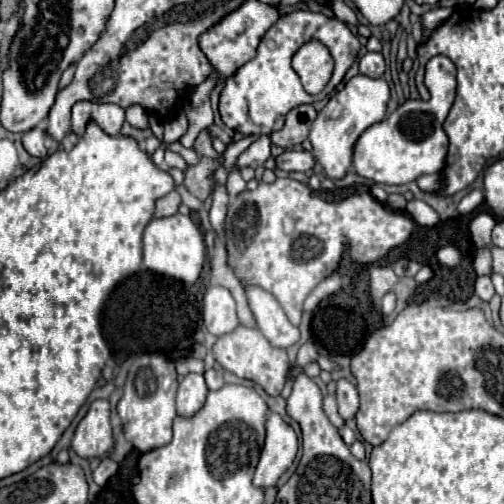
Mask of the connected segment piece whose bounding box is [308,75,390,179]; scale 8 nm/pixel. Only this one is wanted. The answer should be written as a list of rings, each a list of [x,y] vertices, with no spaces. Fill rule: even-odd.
[[[354,75],[350,81],[344,83],[342,89],[338,89],[326,107],[318,113],[316,121],[310,127],[310,143],[312,153],[316,161],[324,167],[326,175],[330,179],[342,179],[348,175],[352,167],[352,151],[358,141],[358,137],[374,123],[380,123],[386,117],[386,107],[390,101],[390,87],[388,83],[378,77],[366,77],[366,75]]]

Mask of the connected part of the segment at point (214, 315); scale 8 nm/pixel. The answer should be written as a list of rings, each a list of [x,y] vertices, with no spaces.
[[[212,285],[206,295],[204,295],[204,309],[202,309],[202,319],[206,329],[220,337],[224,333],[230,333],[238,325],[238,315],[236,315],[236,301],[232,293],[226,287]]]

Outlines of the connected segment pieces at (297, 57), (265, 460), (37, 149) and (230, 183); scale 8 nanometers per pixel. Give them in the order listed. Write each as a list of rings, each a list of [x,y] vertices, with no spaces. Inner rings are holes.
[[[318,41],[302,45],[292,57],[291,65],[308,93],[320,93],[334,69],[330,51]]]
[[[278,415],[266,417],[266,443],[262,447],[260,463],[254,473],[256,487],[274,487],[280,475],[292,465],[298,451],[298,439],[294,429]]]
[[[34,127],[34,129],[26,131],[26,133],[22,133],[22,145],[24,145],[24,149],[26,149],[32,157],[44,159],[44,157],[48,155],[44,141],[46,141],[46,133],[44,133],[44,129],[40,129],[40,127]]]
[[[233,169],[230,171],[225,187],[232,197],[236,197],[238,193],[242,193],[246,189],[246,182],[243,180],[239,170]]]

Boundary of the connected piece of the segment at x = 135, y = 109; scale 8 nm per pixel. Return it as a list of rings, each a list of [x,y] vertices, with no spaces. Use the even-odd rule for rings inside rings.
[[[130,105],[130,109],[126,109],[126,121],[132,127],[140,127],[140,129],[148,127],[148,115],[140,105]]]

